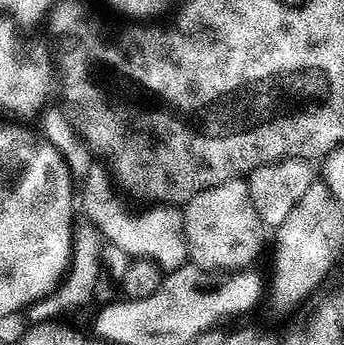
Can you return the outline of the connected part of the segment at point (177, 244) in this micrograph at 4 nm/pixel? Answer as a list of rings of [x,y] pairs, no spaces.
[[[97,167],[88,173],[88,182],[84,185],[84,209],[87,220],[95,225],[100,236],[110,246],[121,249],[127,256],[132,259],[143,259],[146,261],[155,261],[161,270],[171,271],[185,264],[188,261],[188,244],[184,238],[184,214],[176,207],[152,207],[149,213],[134,215],[132,213],[120,213],[120,205],[116,201],[112,201],[112,189],[110,177],[103,168]]]

